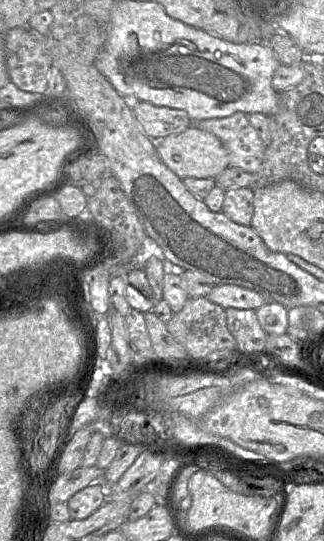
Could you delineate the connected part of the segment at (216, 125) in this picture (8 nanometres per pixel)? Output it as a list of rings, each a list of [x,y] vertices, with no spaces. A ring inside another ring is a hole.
[[[238,111],[229,117],[193,122],[217,136],[228,152],[229,166],[253,174],[260,170],[266,146],[251,125],[248,114]]]

